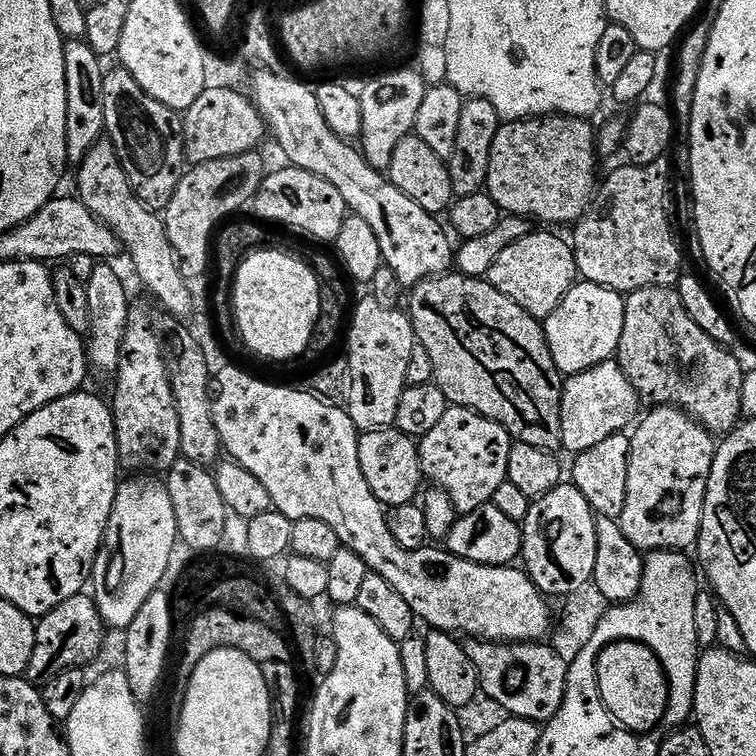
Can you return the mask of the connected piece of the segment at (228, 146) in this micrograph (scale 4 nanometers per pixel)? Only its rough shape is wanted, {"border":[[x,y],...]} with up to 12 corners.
{"border":[[201,89],[182,116],[190,163],[249,155],[268,128],[241,91]]}

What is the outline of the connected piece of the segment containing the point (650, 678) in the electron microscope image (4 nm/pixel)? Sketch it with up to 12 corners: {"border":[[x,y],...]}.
{"border":[[645,645],[597,658],[607,715],[645,734],[664,716],[666,679]]}

